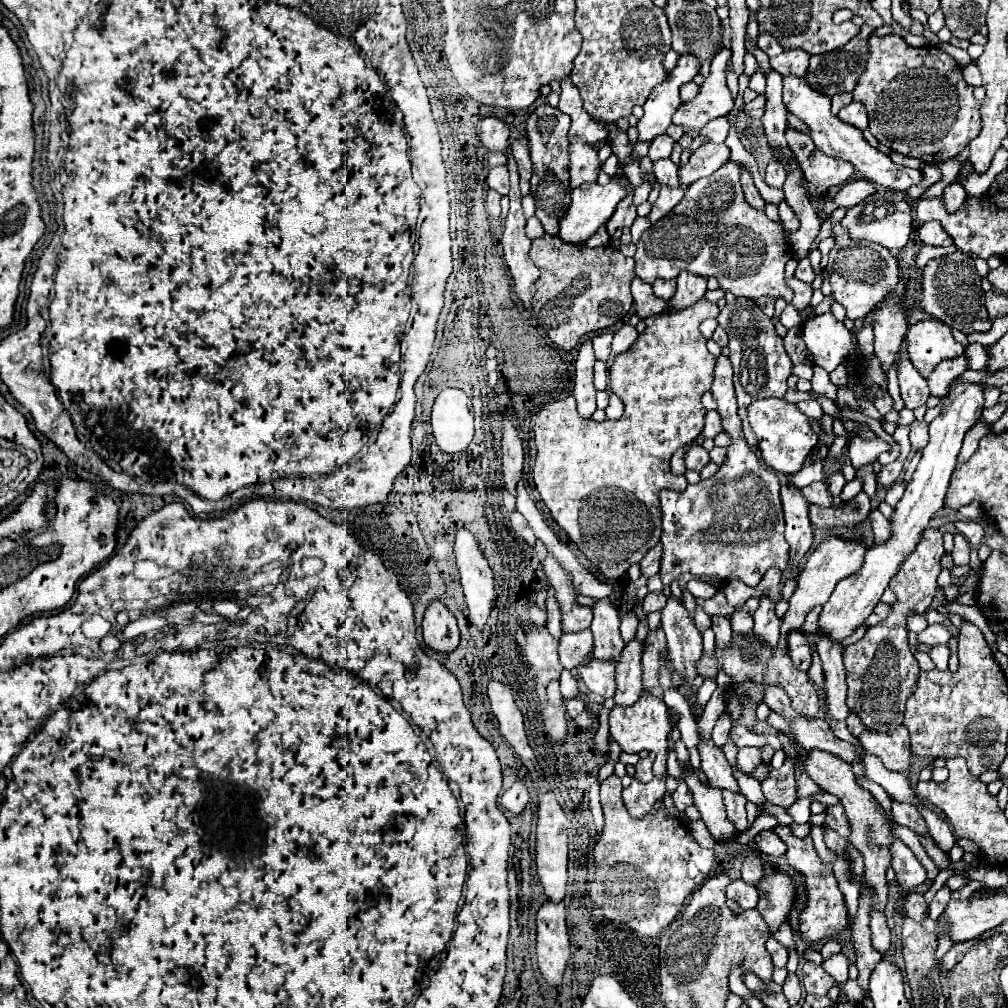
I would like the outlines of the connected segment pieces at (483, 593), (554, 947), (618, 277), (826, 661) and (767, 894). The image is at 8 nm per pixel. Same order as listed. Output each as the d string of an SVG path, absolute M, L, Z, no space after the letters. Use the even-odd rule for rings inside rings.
M478 548L478 556L468 552L464 556L464 562L460 562L460 556L456 556L456 562L458 562L458 572L460 572L466 604L468 604L468 620L472 626L482 630L494 606L494 582L490 584L490 580L486 580L488 560L484 564L486 570L482 570L482 552Z
M546 902L536 914L536 958L538 968L550 986L562 984L562 974L570 958L570 940L562 902Z
M544 234L532 242L530 258L542 272L540 282L536 282L532 316L558 348L570 352L586 334L606 330L622 322L630 312L634 302L630 294L634 258L622 256L614 246L588 248L586 244L568 244L558 236Z
M828 636L816 640L816 650L826 674L826 694L828 712L836 720L846 720L850 710L846 706L846 686L844 686L844 666L842 666L842 644L832 642Z
M762 862L762 868L764 868L764 880L758 886L760 902L756 910L764 914L764 920L774 932L782 922L788 920L788 912L794 900L794 882L790 876L776 872L766 862Z

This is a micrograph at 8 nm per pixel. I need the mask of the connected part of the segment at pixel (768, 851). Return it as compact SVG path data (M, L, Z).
M762 830L756 838L756 848L764 854L764 856L774 856L774 858L780 858L784 856L784 842L780 842L780 838L776 838L776 834L772 830Z

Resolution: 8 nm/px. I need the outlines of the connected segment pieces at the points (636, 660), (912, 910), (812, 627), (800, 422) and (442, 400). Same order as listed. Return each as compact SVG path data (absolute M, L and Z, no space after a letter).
M638 638L630 640L624 650L622 658L616 666L616 704L630 706L640 698L640 654L642 654L642 642Z
M912 892L904 898L904 910L908 910L908 918L912 918L914 922L922 922L930 912L928 902L918 892Z
M816 606L810 614L808 614L808 618L806 618L806 622L804 622L804 626L802 626L802 632L806 632L806 634L812 634L812 636L816 636L818 632L818 616L820 616L820 612L822 612L822 608L820 606Z
M778 398L756 400L748 406L748 422L758 438L758 448L764 462L780 474L792 476L802 466L806 456L810 456L818 444L818 434L810 426L810 418L798 410L796 404L788 404Z
M458 388L438 394L432 408L432 432L442 452L464 452L474 436L474 412L470 398Z

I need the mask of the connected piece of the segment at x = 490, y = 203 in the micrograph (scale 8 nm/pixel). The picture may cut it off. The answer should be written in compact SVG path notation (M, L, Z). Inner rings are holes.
M490 190L488 196L486 196L486 208L488 208L488 214L494 216L494 218L500 218L500 194Z

